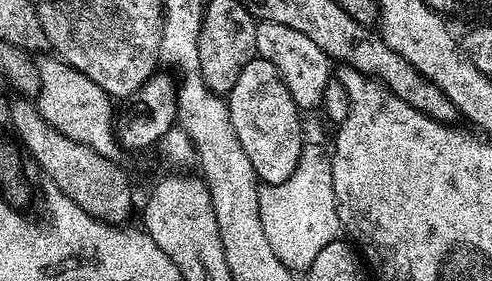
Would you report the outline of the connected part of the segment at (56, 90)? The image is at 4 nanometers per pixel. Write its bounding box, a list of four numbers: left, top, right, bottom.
[35,58,119,159]

